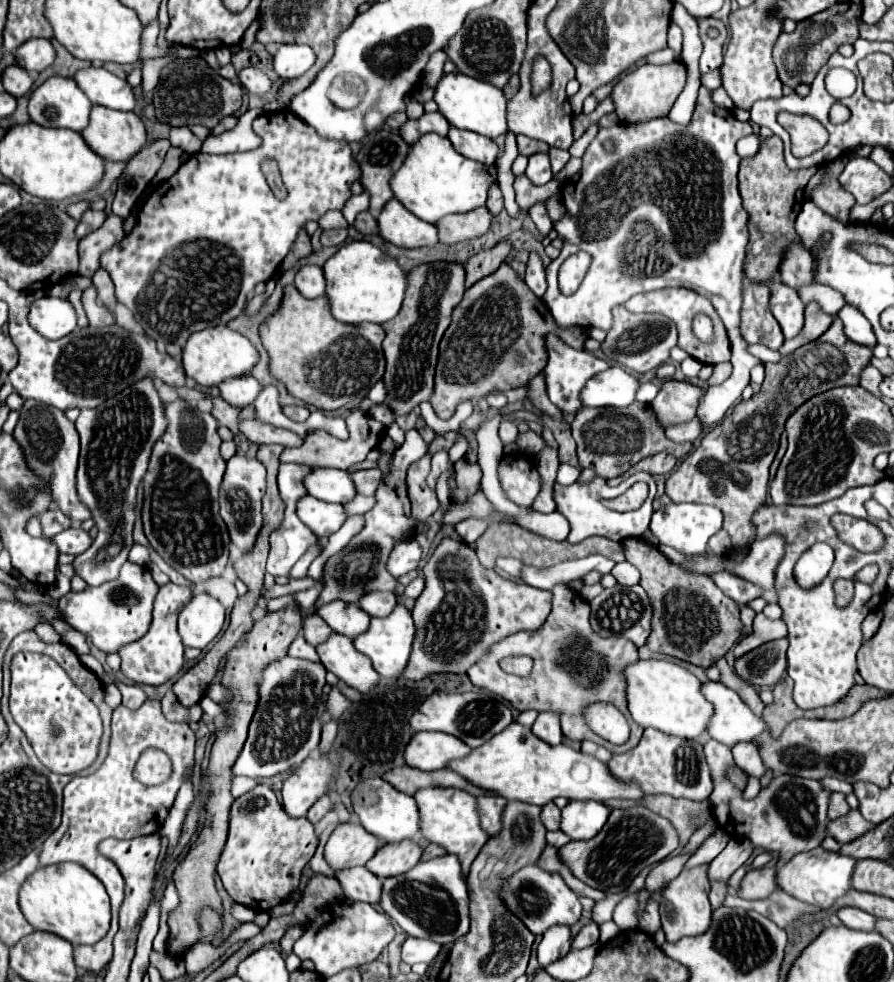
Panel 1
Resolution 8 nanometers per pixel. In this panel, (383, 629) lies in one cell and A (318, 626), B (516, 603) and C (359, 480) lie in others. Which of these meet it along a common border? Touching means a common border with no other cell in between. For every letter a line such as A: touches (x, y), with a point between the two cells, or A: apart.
A: apart
B: touches (412, 643)
C: apart

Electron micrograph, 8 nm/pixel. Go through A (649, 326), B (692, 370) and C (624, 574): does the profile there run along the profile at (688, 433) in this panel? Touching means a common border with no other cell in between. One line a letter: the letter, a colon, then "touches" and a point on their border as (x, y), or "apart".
A: apart
B: apart
C: apart

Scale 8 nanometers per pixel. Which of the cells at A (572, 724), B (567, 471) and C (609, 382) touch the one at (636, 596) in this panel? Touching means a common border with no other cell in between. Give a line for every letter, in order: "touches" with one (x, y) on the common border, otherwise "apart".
A: touches (607, 636)
B: apart
C: apart

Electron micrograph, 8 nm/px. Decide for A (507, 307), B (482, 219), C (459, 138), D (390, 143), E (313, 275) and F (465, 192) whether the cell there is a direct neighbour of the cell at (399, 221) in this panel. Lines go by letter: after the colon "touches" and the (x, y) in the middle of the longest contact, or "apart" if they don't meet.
A: apart
B: touches (436, 232)
C: apart
D: touches (383, 207)
E: apart
F: touches (411, 211)

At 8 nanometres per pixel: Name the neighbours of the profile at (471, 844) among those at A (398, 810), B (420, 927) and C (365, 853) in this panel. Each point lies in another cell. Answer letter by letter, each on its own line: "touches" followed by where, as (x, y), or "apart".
A: touches (418, 814)
B: touches (460, 866)
C: apart

